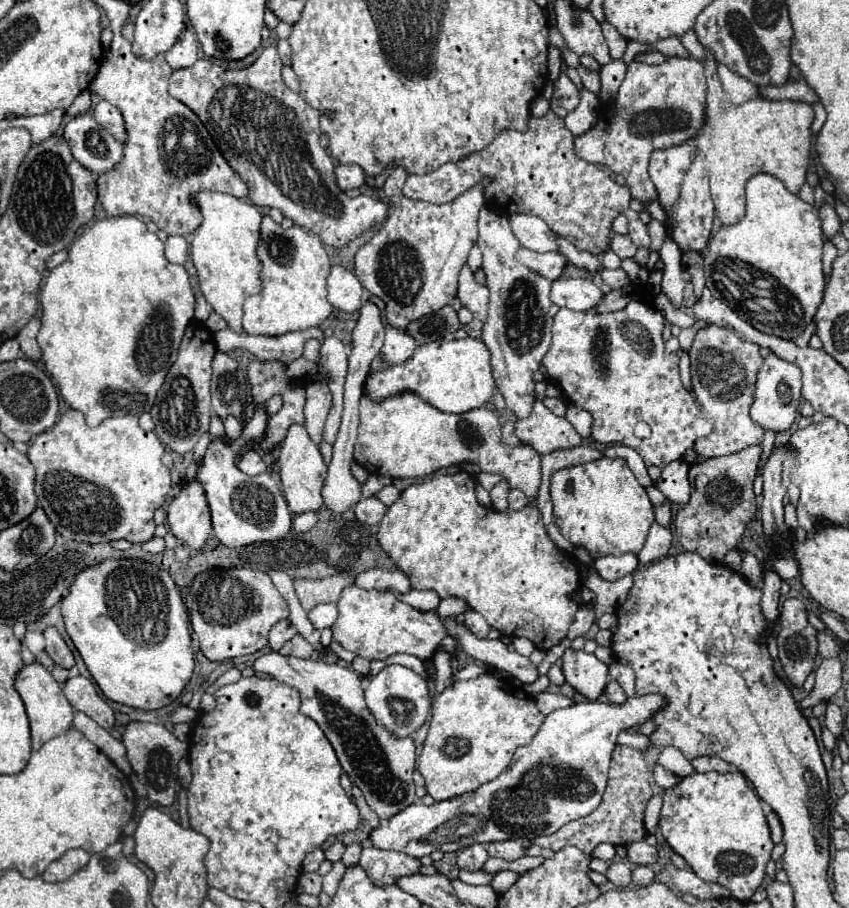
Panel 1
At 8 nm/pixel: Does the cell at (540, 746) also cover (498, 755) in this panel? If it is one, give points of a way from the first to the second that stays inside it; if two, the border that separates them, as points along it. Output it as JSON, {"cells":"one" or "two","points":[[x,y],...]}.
{"cells":"two","points":[[461,795],[476,791],[481,785],[498,777],[511,762],[515,751],[519,747],[531,743],[535,735],[538,735],[546,716]]}

